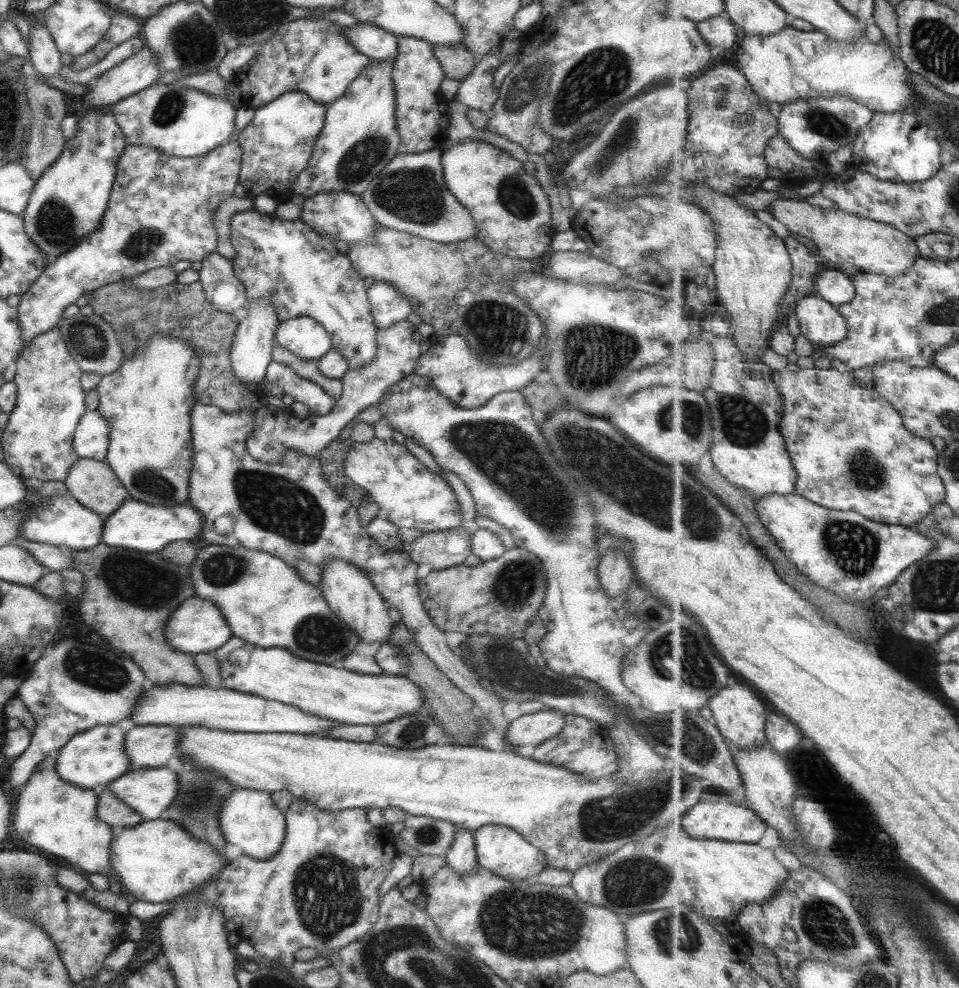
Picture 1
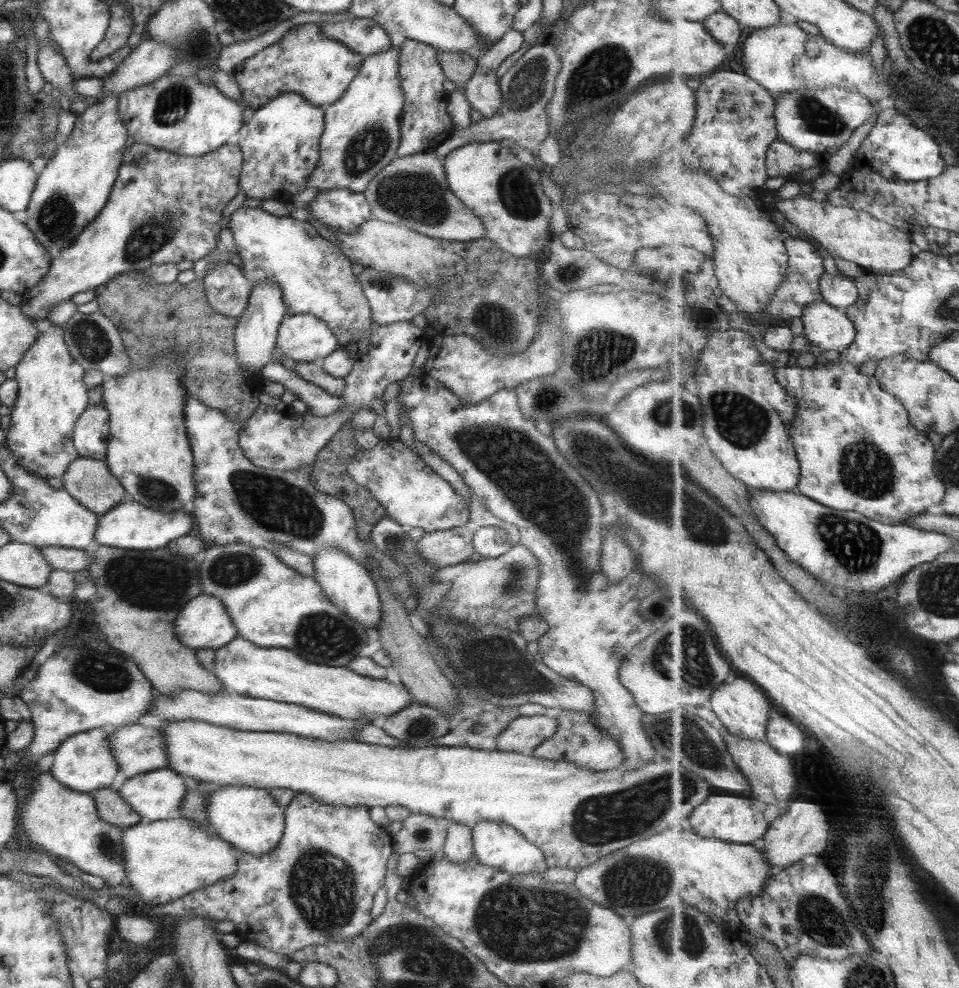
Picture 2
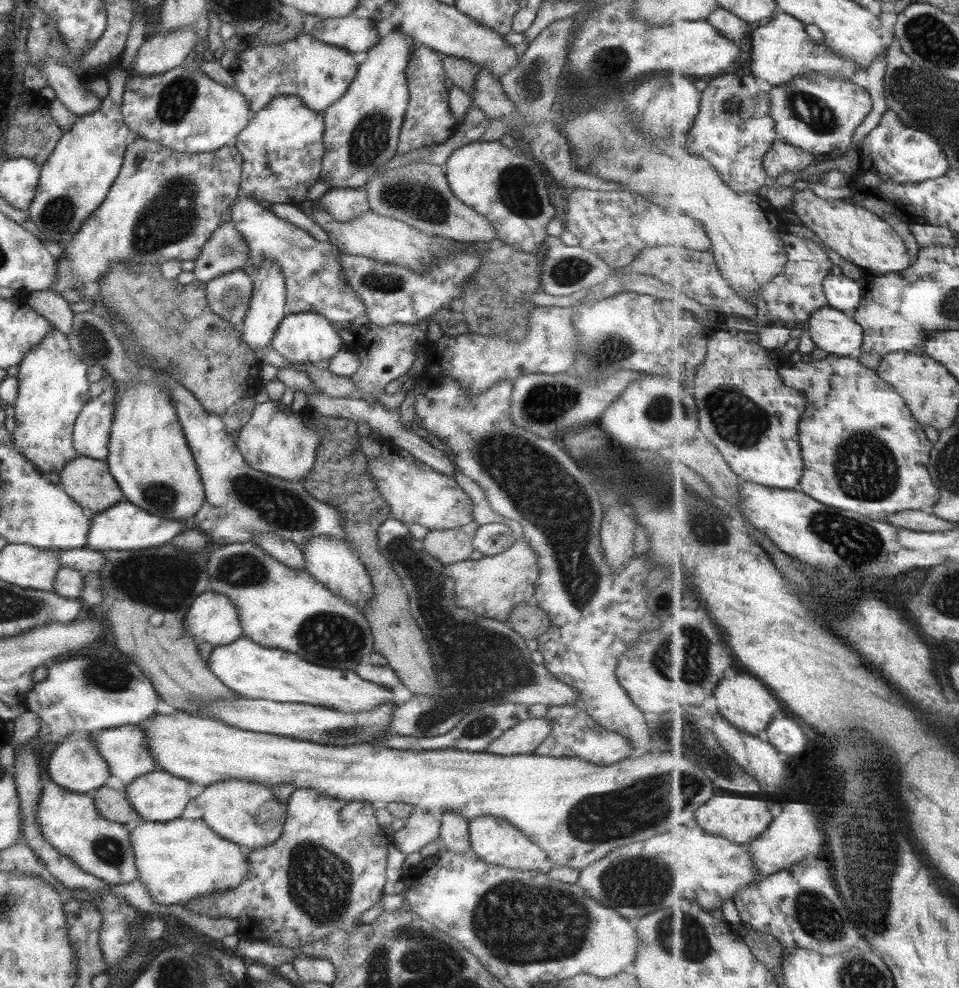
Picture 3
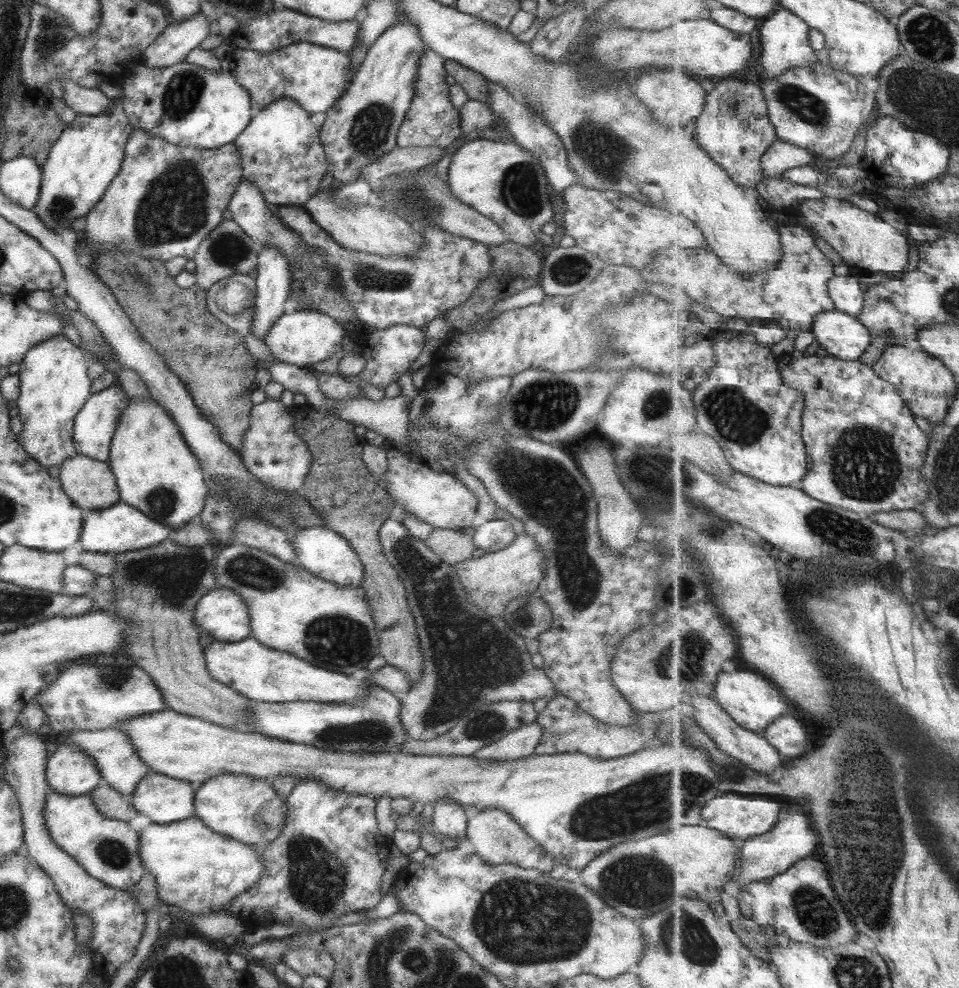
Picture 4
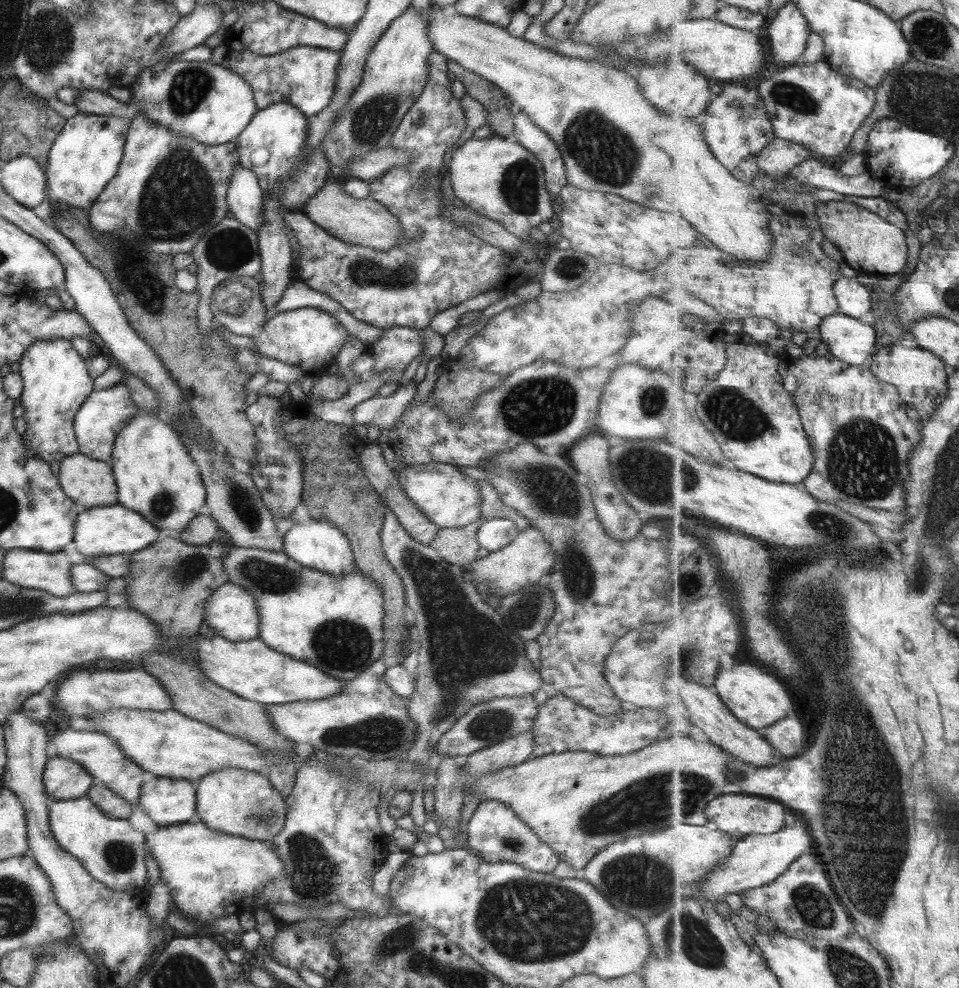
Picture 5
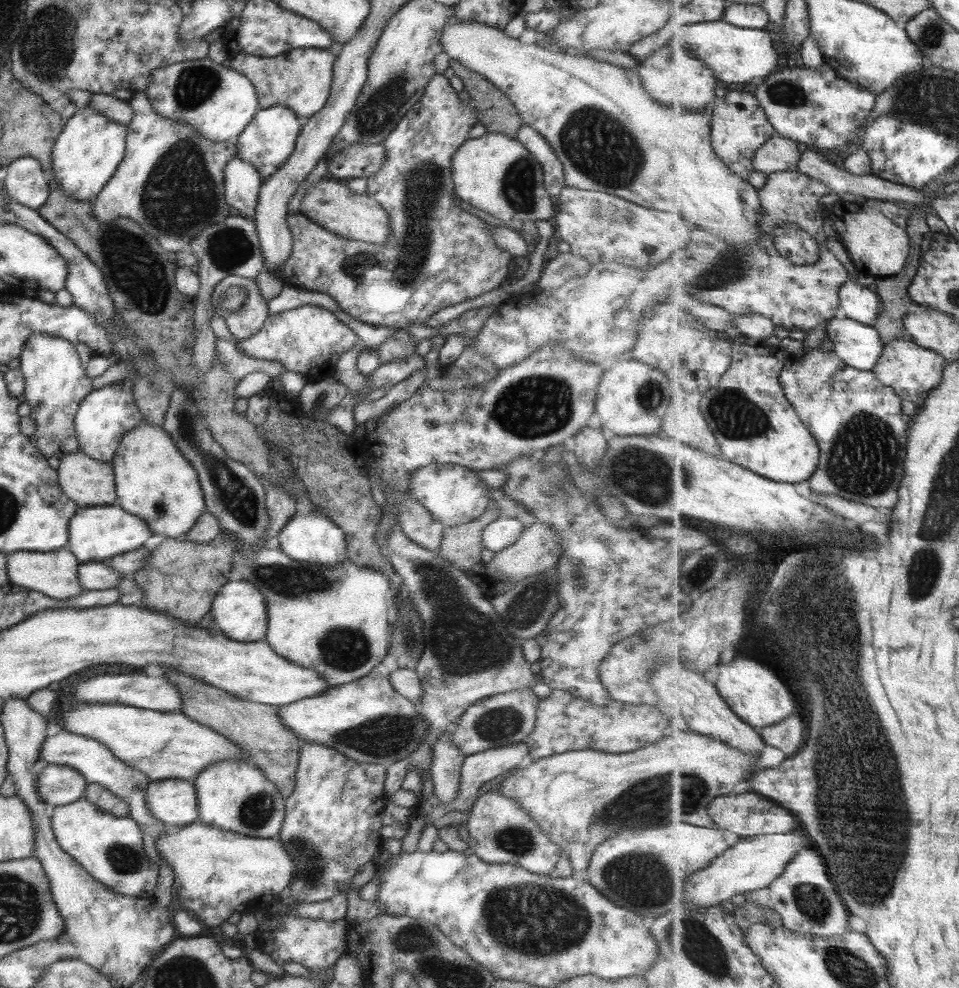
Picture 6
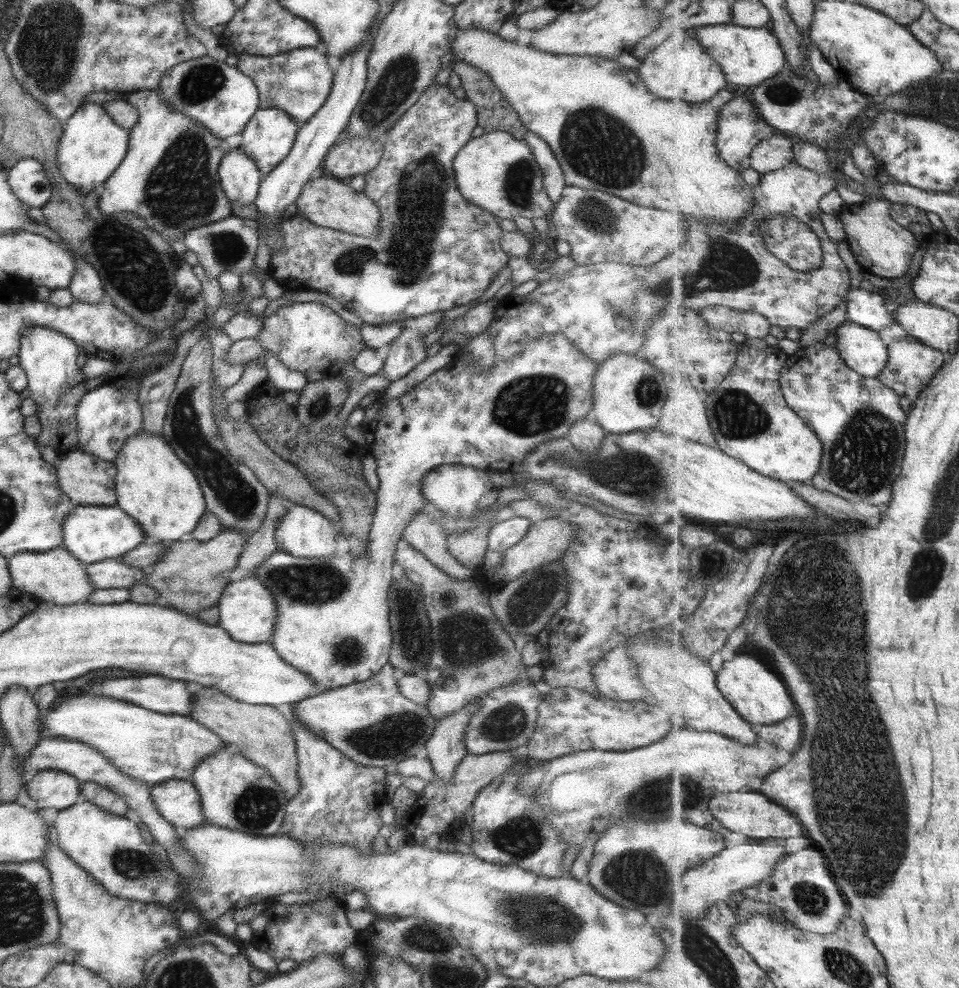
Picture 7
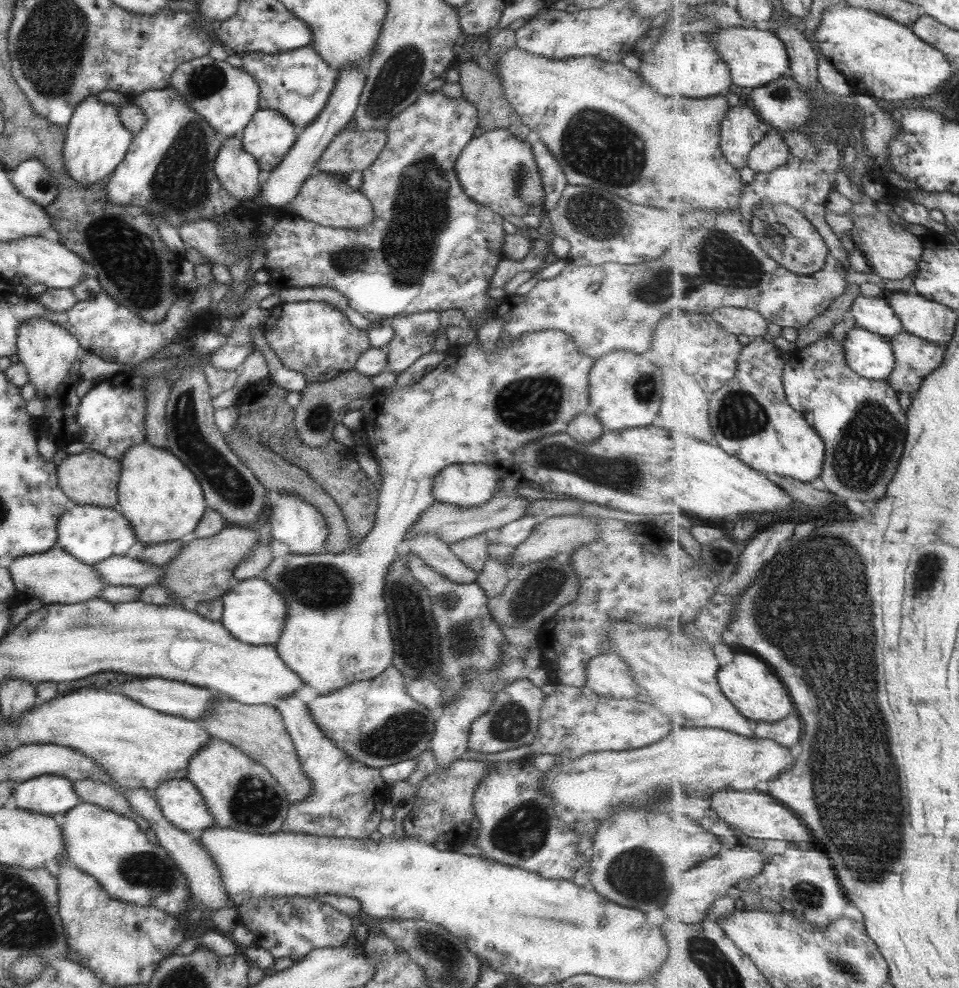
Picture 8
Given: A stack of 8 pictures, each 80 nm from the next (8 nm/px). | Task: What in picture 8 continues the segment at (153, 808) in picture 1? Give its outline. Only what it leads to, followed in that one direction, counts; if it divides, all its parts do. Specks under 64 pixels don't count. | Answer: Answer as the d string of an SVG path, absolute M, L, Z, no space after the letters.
M186 778L162 782L152 791L163 818L183 833L197 839L214 826L203 797Z

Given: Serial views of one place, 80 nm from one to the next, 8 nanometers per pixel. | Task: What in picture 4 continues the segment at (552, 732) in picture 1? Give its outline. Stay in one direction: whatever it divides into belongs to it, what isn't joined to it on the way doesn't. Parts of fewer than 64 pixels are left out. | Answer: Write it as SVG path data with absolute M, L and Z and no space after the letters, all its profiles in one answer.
M533 721L499 736L496 741L476 750L471 757L487 762L522 759L532 754L541 737L542 728Z

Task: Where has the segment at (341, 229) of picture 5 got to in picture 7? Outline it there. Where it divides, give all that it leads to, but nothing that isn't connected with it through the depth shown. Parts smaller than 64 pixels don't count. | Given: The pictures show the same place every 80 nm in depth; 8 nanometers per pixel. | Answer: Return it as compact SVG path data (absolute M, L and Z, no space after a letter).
M319 173L307 181L294 200L296 214L315 226L329 228L331 232L341 232L353 237L377 236L380 229L380 212L377 205L362 192L355 192L349 185L341 183L324 173Z

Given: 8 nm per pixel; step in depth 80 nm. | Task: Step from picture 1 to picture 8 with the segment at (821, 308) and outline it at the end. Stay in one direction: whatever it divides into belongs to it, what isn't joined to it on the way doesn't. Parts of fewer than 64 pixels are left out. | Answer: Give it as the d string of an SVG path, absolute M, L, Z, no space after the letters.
M856 325L848 330L843 343L849 367L863 378L886 384L897 366L890 339L887 342L884 336Z

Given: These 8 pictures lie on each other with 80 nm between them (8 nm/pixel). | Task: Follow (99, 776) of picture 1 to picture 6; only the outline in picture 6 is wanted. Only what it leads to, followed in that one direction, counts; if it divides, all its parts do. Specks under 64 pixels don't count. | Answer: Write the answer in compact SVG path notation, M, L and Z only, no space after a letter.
M41 765L36 775L36 791L41 800L54 807L81 799L86 780L65 765Z

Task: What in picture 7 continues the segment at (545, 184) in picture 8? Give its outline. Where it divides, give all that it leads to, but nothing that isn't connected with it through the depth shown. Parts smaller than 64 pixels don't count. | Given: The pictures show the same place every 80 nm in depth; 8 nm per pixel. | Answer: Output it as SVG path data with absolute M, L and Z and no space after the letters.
M525 131L522 140L529 147L529 151L539 167L542 174L542 189L546 192L547 198L552 204L557 202L563 187L566 185L557 159L553 157L547 143L543 142L543 139L539 138L538 135Z

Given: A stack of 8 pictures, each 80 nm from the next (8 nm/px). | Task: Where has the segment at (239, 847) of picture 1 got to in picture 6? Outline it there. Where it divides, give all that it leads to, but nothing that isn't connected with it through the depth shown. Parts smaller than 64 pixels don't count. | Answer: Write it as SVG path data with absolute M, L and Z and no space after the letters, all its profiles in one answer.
M238 758L222 760L191 780L196 792L195 822L250 838L278 839L284 819L284 798L255 765Z

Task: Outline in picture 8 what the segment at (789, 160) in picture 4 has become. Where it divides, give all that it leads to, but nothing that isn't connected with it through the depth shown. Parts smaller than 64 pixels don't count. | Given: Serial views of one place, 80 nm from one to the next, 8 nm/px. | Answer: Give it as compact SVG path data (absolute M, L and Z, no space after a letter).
M774 128L755 146L749 155L748 166L758 173L771 172L783 166L792 157L792 151L789 150L782 132Z

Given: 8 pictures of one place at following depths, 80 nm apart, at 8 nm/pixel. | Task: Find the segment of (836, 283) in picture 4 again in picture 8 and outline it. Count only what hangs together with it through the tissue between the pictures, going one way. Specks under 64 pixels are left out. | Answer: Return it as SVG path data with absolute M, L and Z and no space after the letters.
M859 295L850 310L856 325L889 338L898 335L904 323L888 298Z

